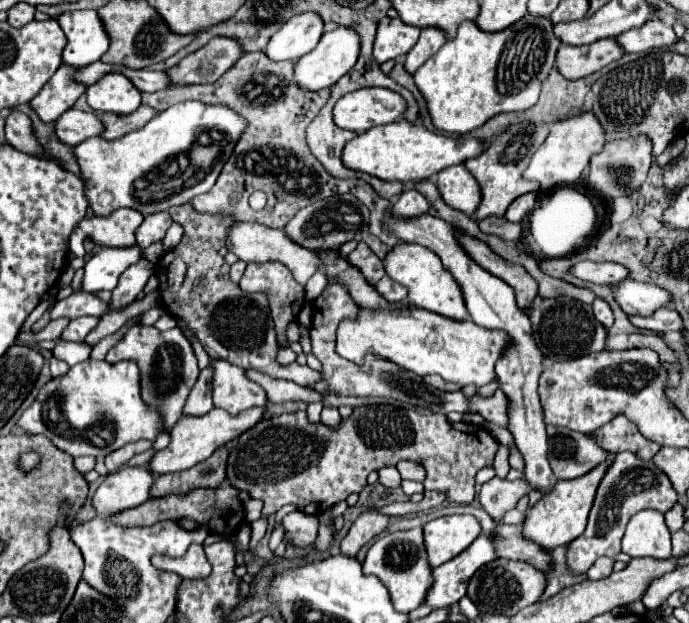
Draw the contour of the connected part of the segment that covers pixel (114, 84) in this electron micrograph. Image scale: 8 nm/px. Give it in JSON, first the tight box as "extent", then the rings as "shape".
{"extent":[86,75,140,115],"shape":[[[104,75],[104,79],[86,89],[86,97],[94,111],[112,111],[118,115],[128,115],[140,105],[140,91],[124,75]]]}

